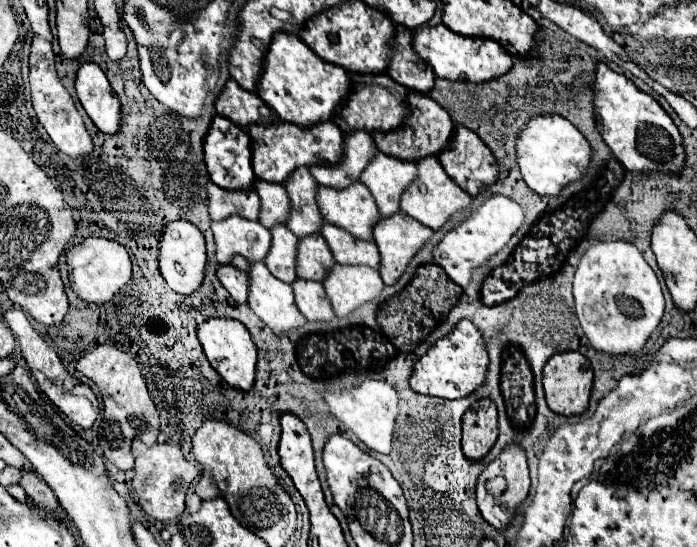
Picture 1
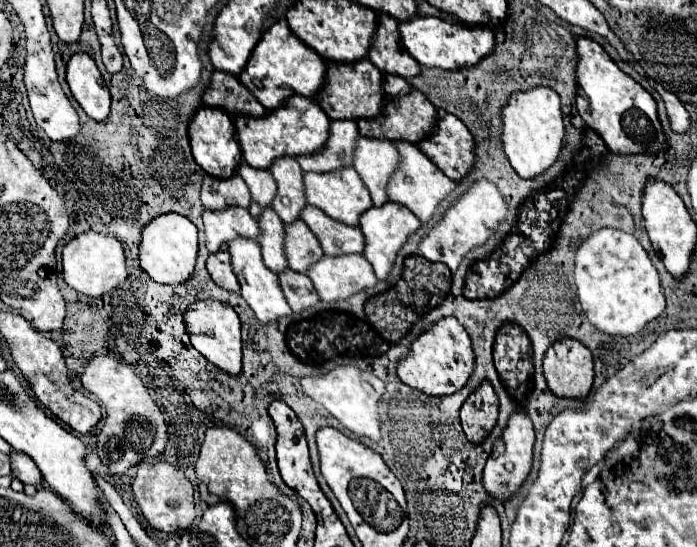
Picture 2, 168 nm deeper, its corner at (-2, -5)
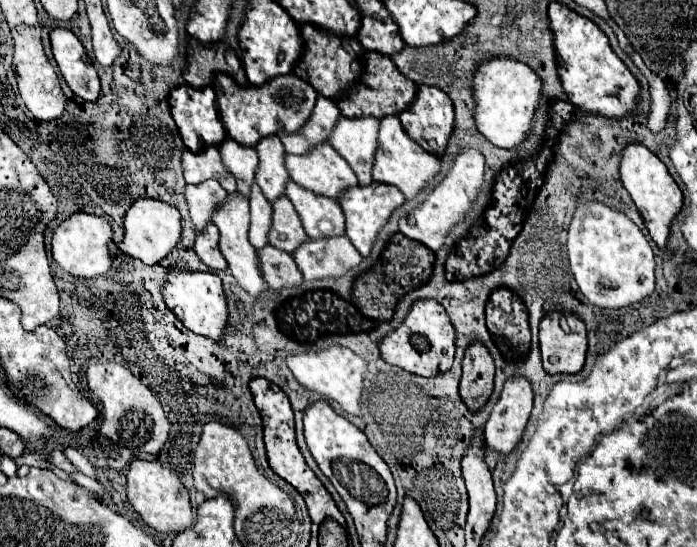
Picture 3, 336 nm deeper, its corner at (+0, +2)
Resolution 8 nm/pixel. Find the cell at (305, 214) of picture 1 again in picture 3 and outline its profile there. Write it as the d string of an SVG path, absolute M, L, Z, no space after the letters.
M269 136L261 146L255 146L259 154L259 170L255 182L261 186L265 198L275 202L279 196L285 194L285 186L291 180L287 166L285 166L285 148L279 136Z

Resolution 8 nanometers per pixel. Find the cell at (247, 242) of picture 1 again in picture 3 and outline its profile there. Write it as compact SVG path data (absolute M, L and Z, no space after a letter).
M209 180L209 182L197 184L197 186L187 186L185 198L187 198L195 228L205 230L205 226L213 218L213 212L217 212L217 208L225 202L227 192L221 188L219 182Z

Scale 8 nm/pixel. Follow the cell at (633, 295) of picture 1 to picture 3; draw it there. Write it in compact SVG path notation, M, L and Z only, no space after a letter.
M589 202L575 210L569 226L567 254L579 290L597 308L625 308L643 302L655 292L655 258L647 238L625 214L609 206Z

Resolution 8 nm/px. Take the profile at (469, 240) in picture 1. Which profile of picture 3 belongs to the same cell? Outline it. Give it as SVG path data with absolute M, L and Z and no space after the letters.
M461 150L453 162L451 172L437 184L437 188L429 194L429 198L407 218L403 218L399 222L399 230L411 238L417 240L421 244L425 244L427 248L431 248L433 252L441 250L449 232L465 220L465 216L471 212L473 202L477 200L477 196L481 194L481 186L483 186L483 174L485 174L485 158L479 150Z

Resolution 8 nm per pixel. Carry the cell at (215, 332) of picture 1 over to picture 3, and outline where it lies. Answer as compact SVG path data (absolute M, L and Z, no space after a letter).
M173 270L167 274L163 298L167 308L183 322L183 326L199 336L211 338L213 342L223 342L227 328L227 300L221 278L211 272L181 272Z

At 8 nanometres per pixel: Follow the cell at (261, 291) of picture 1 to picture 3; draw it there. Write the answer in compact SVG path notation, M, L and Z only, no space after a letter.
M229 194L227 202L223 206L219 206L219 210L213 216L213 224L219 228L221 232L221 240L219 240L219 250L225 256L231 274L235 276L237 284L247 290L253 298L259 298L263 292L267 292L267 282L263 280L261 274L261 264L259 264L259 256L257 250L251 246L247 232L249 232L249 202L247 198L241 198L241 194Z

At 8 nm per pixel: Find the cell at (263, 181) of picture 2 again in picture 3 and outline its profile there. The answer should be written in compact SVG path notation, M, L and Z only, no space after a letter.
M231 138L225 140L225 146L219 146L221 158L225 160L227 170L237 178L237 192L243 198L249 198L251 184L255 182L259 156L255 150L249 150L247 146L237 146Z

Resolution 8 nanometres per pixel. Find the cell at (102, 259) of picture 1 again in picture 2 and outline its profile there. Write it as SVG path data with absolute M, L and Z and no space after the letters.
M81 233L63 247L61 257L65 283L83 295L101 297L125 281L125 255L121 243L115 237L103 237L101 233Z

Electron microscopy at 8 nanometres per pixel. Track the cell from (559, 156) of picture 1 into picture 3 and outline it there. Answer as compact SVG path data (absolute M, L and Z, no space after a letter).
M493 58L481 62L475 72L475 122L477 130L495 146L505 150L519 148L531 134L535 110L543 94L541 78L527 66L513 58Z

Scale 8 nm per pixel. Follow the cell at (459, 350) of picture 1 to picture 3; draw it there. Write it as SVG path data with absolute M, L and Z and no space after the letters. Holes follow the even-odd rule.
M417 300L405 322L393 330L381 344L379 344L379 350L381 350L381 358L391 364L391 366L397 366L397 368L403 368L407 372L413 372L417 376L425 376L425 378L431 378L431 376L437 376L437 374L443 374L447 372L451 366L453 366L453 356L455 356L455 338L457 338L457 332L455 332L455 326L451 324L445 308L439 304L439 302L433 302L433 300ZM411 336L425 336L429 340L429 350L425 352L419 352L413 348L411 344Z

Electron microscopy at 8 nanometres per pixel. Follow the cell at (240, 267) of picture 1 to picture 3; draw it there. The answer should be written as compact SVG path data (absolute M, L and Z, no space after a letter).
M209 224L203 232L197 232L195 252L213 272L227 270L227 262L225 262L223 254L219 252L219 230L217 230L217 226Z

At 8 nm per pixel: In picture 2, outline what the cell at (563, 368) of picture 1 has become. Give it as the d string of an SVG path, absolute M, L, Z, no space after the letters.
M557 339L543 357L549 389L559 397L587 397L593 385L591 351L577 339Z

